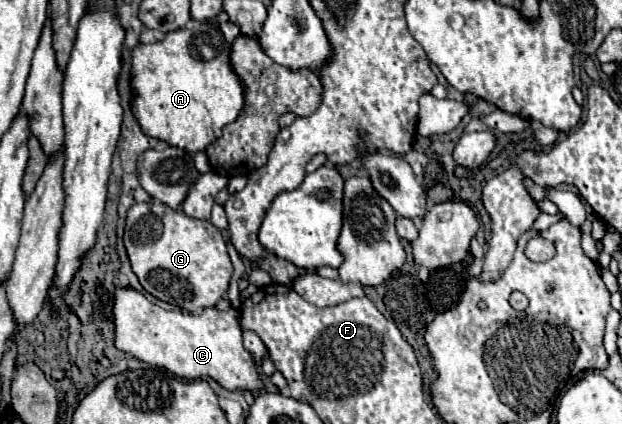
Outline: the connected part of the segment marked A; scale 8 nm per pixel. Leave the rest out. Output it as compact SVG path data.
M213 20L199 24L195 30L181 28L177 32L169 32L163 40L153 44L139 44L133 50L131 86L137 94L133 100L133 114L147 136L165 140L167 144L183 148L187 152L201 152L221 136L223 126L231 124L245 104L245 88L241 84L241 78L233 72L229 60L231 44L239 34L241 30L235 24L219 24Z

